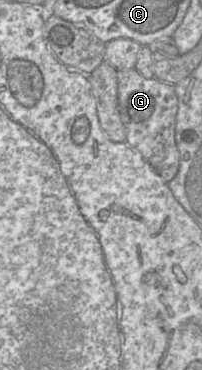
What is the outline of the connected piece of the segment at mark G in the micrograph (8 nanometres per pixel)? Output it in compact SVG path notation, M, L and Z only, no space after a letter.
M135 68L117 70L117 79L119 112L126 130L126 143L168 183L179 169L179 151L175 140L178 111L175 87L156 78L144 78Z

